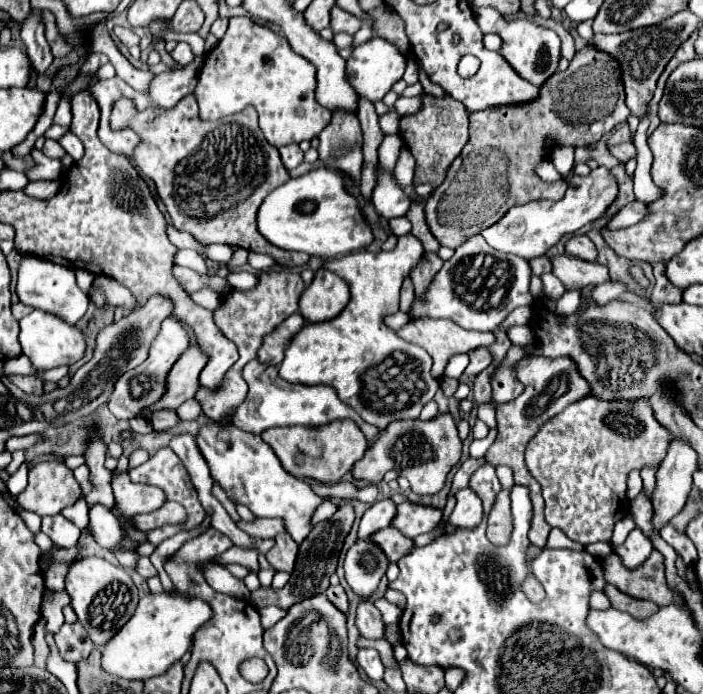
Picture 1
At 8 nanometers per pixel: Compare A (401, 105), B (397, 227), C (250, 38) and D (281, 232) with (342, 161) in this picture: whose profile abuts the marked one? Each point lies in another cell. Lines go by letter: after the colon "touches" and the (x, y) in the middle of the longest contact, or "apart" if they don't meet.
A: apart
B: apart
C: touches (326, 124)
D: touches (334, 169)

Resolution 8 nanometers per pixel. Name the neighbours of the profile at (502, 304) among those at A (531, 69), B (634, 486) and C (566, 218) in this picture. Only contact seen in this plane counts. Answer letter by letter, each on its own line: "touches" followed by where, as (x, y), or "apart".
A: apart
B: apart
C: touches (500, 250)

